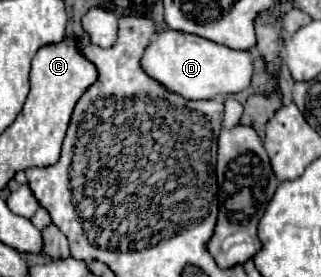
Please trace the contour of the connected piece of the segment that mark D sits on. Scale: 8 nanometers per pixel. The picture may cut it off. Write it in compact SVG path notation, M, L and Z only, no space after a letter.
M172 29L154 35L140 65L154 81L160 81L160 85L184 99L216 99L232 95L244 91L252 77L252 57L248 51L234 51L214 41Z

